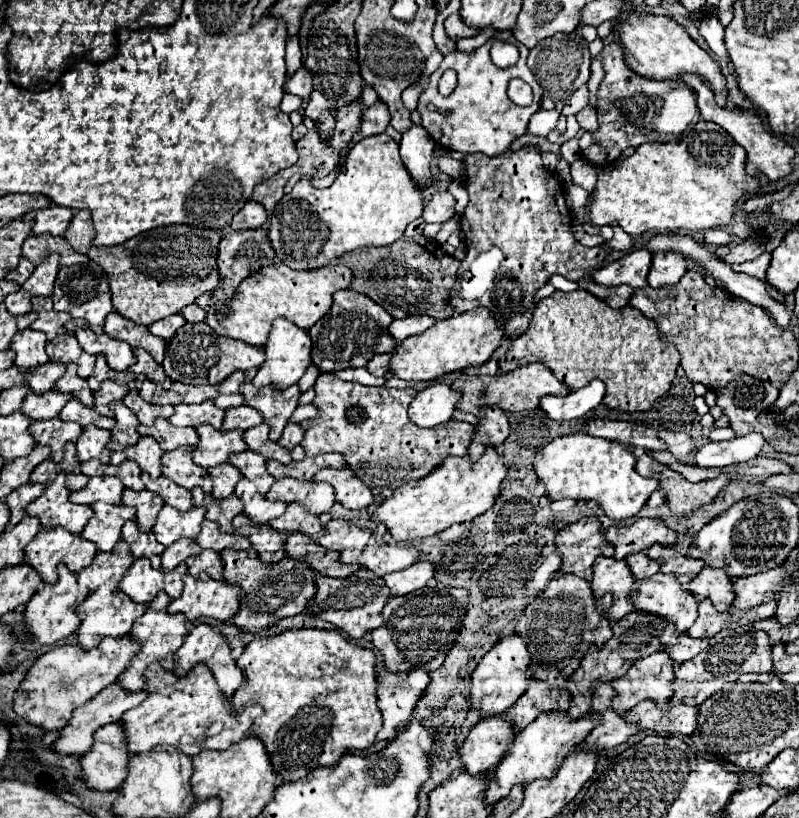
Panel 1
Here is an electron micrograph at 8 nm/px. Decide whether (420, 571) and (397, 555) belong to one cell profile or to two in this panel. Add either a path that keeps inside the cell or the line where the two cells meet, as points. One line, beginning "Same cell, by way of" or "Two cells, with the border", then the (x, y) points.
Two cells, with the border (384, 577), (391, 574), (391, 572), (410, 568), (415, 562), (419, 561)

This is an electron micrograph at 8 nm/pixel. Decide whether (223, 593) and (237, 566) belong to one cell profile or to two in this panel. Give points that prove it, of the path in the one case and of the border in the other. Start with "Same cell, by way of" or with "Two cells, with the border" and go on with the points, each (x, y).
Two cells, with the border (223, 579), (225, 579), (228, 583), (238, 584), (242, 588), (242, 593), (239, 596), (239, 612), (237, 612), (235, 616), (231, 618), (230, 622)

